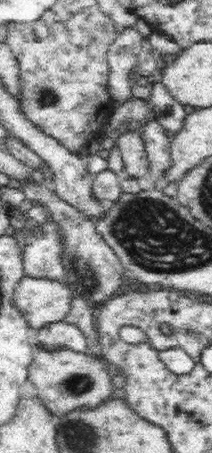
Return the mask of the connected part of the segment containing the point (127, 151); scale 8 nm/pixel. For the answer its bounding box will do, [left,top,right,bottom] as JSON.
[116,131,149,179]

